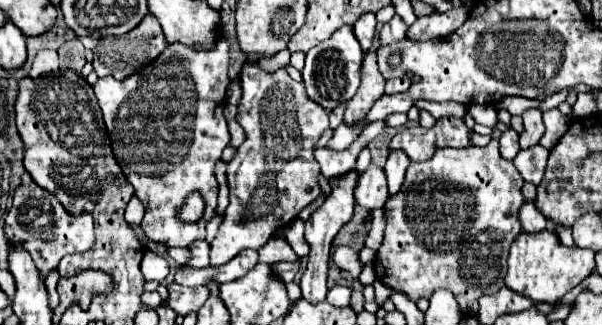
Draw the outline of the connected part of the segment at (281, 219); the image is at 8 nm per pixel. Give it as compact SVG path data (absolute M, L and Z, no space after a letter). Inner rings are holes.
M245 61L241 67L241 87L243 97L239 101L237 121L245 129L247 139L237 149L235 157L227 165L229 181L229 207L225 209L225 219L219 227L217 237L211 241L211 267L219 267L231 261L243 249L259 249L271 239L273 233L283 231L287 223L297 219L301 209L317 199L321 187L317 183L319 163L313 157L313 149L321 139L323 131L329 127L329 115L323 107L309 99L303 83L297 83L289 77L287 69L281 67L273 73L263 71L257 61Z

